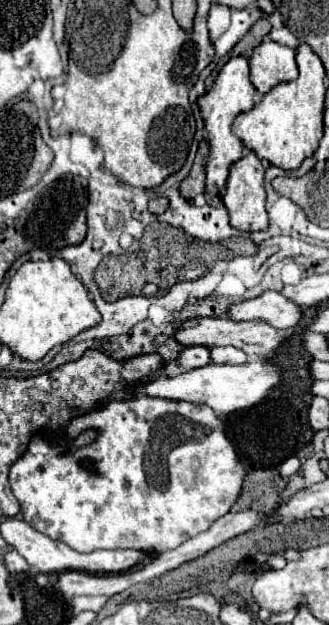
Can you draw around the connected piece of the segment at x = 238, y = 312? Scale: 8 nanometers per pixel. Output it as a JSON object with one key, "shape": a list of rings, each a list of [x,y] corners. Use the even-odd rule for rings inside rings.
{"shape":[[[264,291],[254,299],[230,305],[224,317],[230,321],[266,321],[274,329],[290,329],[302,317],[302,309],[278,291]]]}

